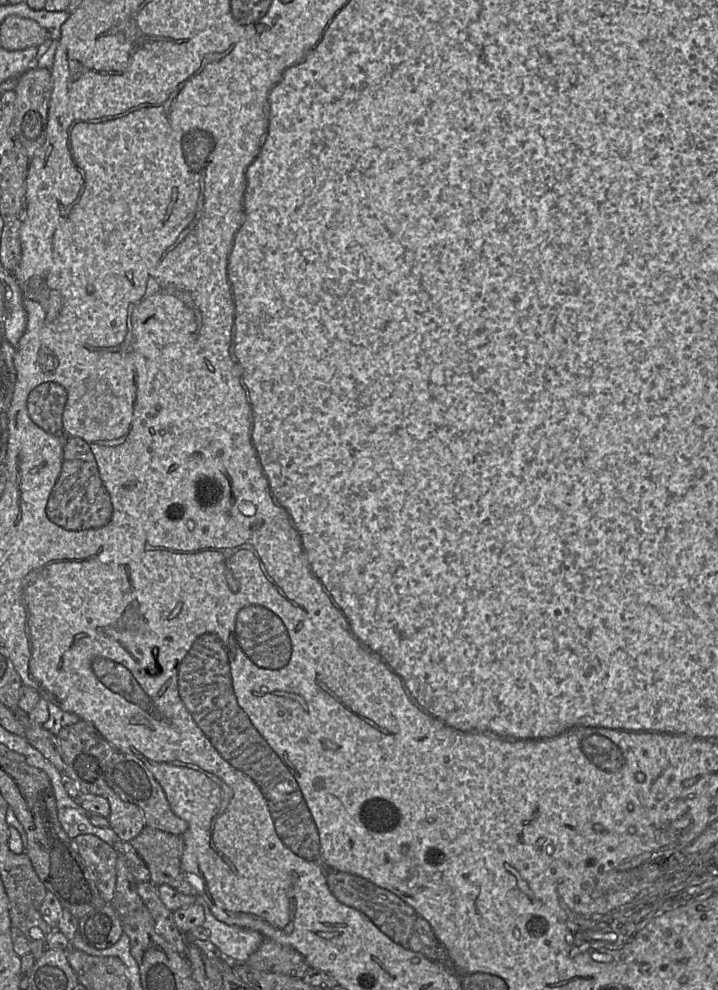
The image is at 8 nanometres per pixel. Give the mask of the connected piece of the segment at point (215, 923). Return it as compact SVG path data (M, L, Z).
M203 895L196 897L196 903L203 907L205 921L202 927L209 931L209 940L231 963L245 963L262 944L264 936L254 930L228 925L212 914Z

